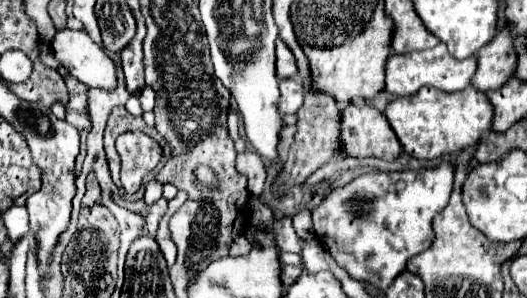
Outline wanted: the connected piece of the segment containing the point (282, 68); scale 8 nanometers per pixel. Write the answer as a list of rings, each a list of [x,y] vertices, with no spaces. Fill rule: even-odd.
[[[277,39],[275,45],[277,45],[277,49],[275,49],[275,55],[277,55],[277,63],[275,63],[275,67],[277,67],[277,77],[279,77],[279,79],[293,77],[293,75],[297,73],[297,63],[295,63],[293,53],[289,51],[289,47],[287,47],[281,39]]]

